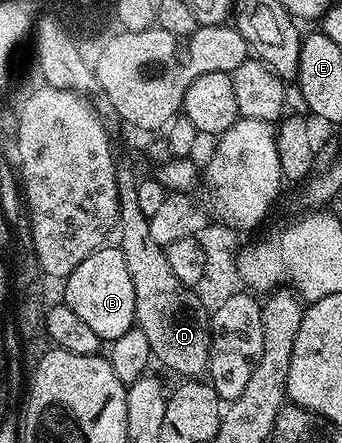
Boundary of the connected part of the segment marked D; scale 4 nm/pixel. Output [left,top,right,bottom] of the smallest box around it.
[118,209,210,378]

